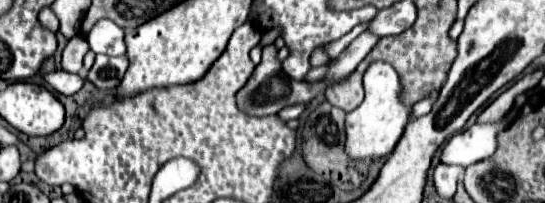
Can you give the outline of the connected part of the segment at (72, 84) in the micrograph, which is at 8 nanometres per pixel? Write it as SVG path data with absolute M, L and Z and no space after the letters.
M55 70L55 72L49 72L45 74L45 80L59 92L59 94L65 94L65 96L71 96L75 92L81 90L83 86L83 76L79 74L71 74L71 72L65 72L65 70Z

